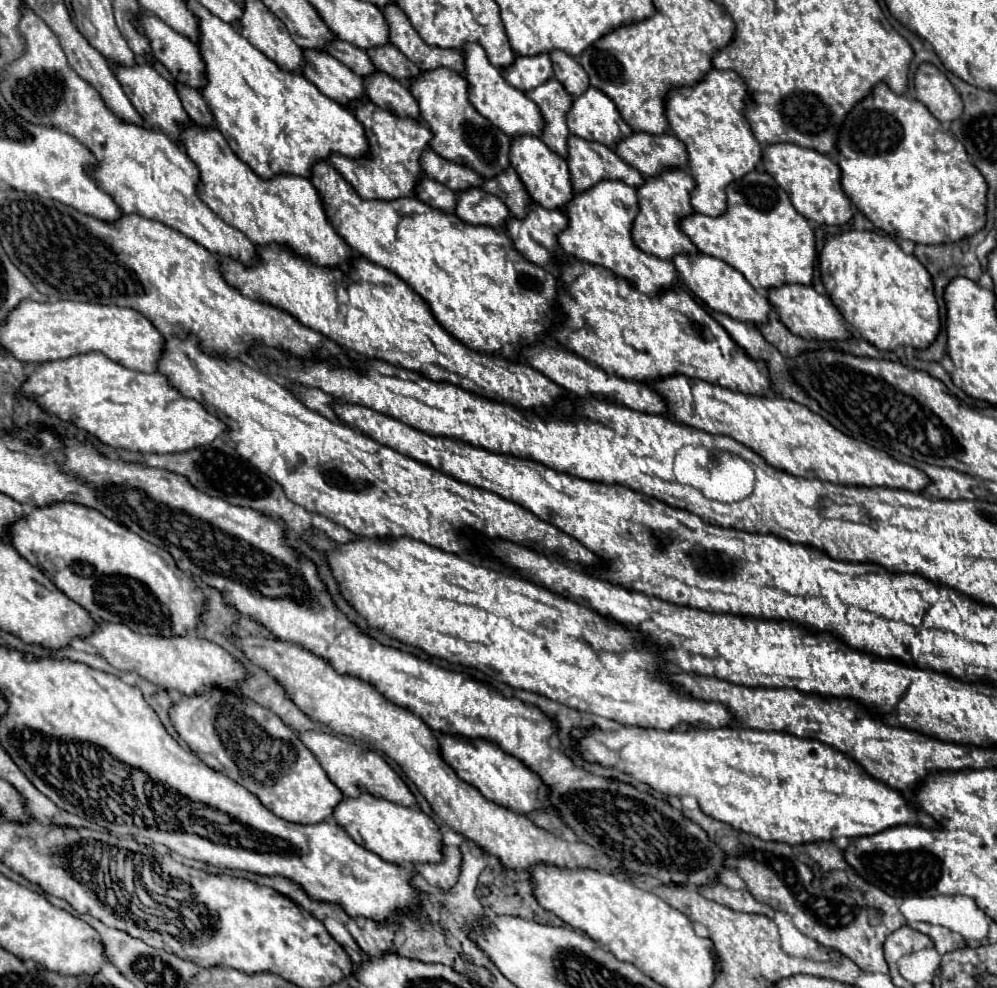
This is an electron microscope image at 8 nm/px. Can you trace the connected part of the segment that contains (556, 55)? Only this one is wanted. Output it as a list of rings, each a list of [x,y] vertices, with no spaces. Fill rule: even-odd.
[[[559,49],[549,51],[549,57],[553,61],[555,79],[561,81],[561,85],[567,89],[567,93],[577,97],[577,95],[581,95],[589,87],[587,73],[583,71],[583,67],[579,65],[577,59],[569,57],[567,53],[563,53]]]

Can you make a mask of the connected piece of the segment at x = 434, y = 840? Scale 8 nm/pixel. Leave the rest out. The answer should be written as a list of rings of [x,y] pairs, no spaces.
[[[361,795],[357,799],[345,797],[333,811],[337,823],[351,835],[351,839],[379,855],[383,861],[401,863],[439,863],[443,861],[443,841],[441,831],[431,815],[423,813],[419,807],[403,807],[373,795]]]

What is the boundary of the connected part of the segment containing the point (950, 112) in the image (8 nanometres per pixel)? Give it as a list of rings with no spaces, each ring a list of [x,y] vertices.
[[[921,63],[915,71],[913,85],[917,101],[921,101],[941,123],[949,123],[963,113],[959,93],[935,65]]]

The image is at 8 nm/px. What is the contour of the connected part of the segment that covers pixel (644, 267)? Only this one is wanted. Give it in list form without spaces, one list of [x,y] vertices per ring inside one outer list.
[[[603,179],[591,189],[575,193],[573,199],[561,207],[561,211],[567,215],[569,225],[557,235],[557,241],[567,255],[575,255],[585,263],[601,265],[613,271],[617,277],[633,283],[645,295],[655,295],[657,291],[669,287],[677,277],[671,261],[643,253],[633,245],[631,223],[637,215],[637,195],[627,183]]]

